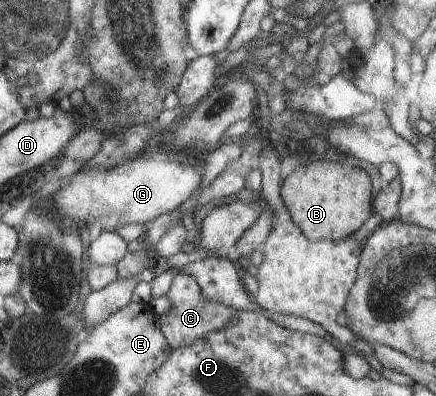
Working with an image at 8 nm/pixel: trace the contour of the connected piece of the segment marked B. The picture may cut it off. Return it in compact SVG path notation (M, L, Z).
M326 156L321 160L307 160L307 163L292 168L280 181L279 193L290 220L309 241L337 241L351 236L372 211L381 217L383 223L396 219L400 180L395 178L387 183L375 197L372 197L370 189L370 177L363 169L333 162Z

